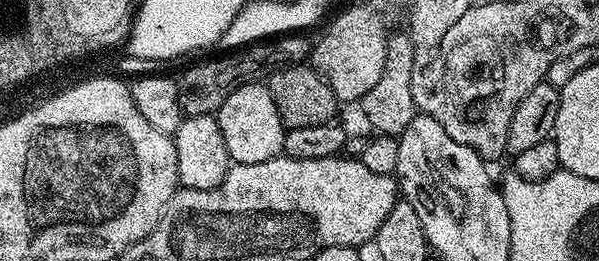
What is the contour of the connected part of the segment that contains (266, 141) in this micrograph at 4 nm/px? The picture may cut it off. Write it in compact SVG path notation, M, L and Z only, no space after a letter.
M251 82L232 90L232 94L224 98L224 106L218 108L216 119L220 134L224 134L224 146L233 163L268 162L274 156L283 155L287 127L265 83Z

